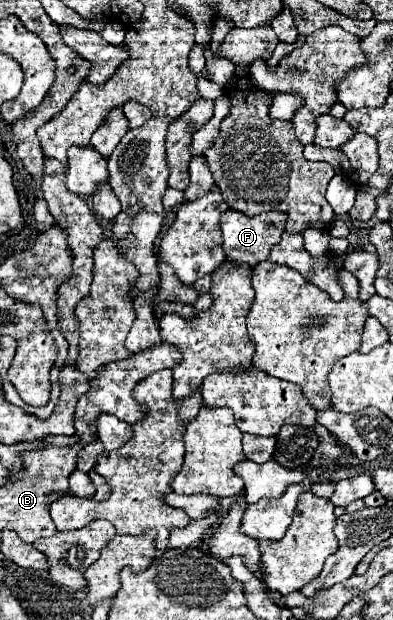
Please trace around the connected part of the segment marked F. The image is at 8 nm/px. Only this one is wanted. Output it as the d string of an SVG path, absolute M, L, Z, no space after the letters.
M228 208L222 218L220 218L220 226L222 226L222 240L224 240L224 252L226 258L232 260L234 264L248 264L248 266L256 266L258 262L268 260L270 256L270 248L274 244L280 242L280 236L284 232L286 226L286 214L284 212L264 212L258 216L246 216L238 210Z

